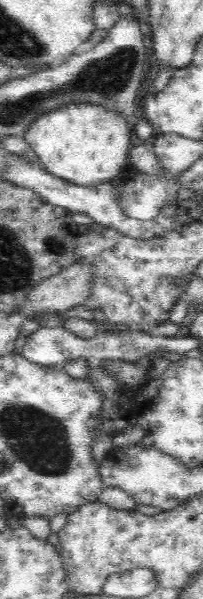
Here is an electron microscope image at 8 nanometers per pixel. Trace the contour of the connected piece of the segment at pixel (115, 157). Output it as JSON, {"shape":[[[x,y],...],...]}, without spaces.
{"shape":[[[83,102],[41,111],[32,121],[24,139],[37,153],[42,168],[55,176],[88,187],[112,179],[127,163],[132,130],[129,118],[119,110]]]}

